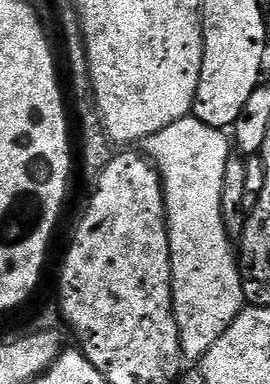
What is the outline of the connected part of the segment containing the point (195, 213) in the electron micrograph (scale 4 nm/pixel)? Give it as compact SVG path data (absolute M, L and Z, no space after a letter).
M195 117L187 119L179 119L170 125L166 125L166 129L158 129L158 133L151 135L149 139L143 140L142 151L149 163L156 168L156 174L160 176L160 185L164 196L164 218L168 228L168 264L172 267L172 312L176 318L178 325L178 333L180 334L180 353L185 360L199 361L200 358L210 349L210 345L214 345L214 341L218 341L221 333L238 317L238 313L243 311L246 306L244 297L244 280L242 278L241 268L238 266L238 255L232 252L232 247L228 244L228 231L224 228L226 218L223 213L223 174L226 173L226 165L230 156L229 136L225 134L221 128L211 127L202 121L198 121Z

